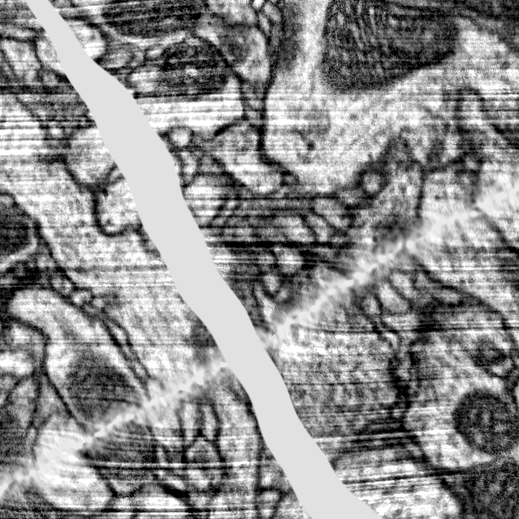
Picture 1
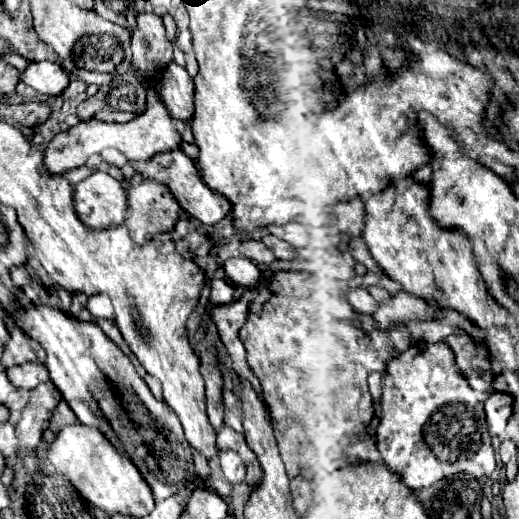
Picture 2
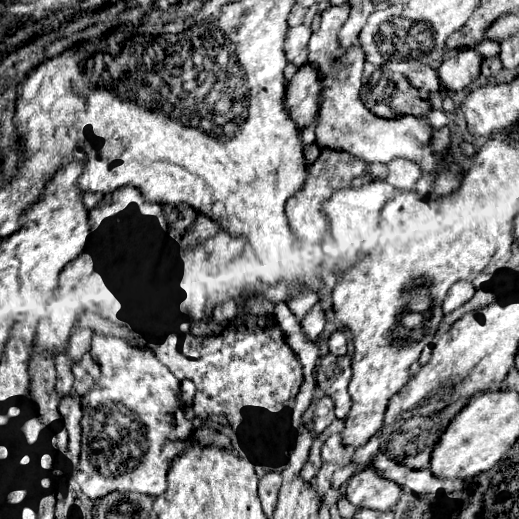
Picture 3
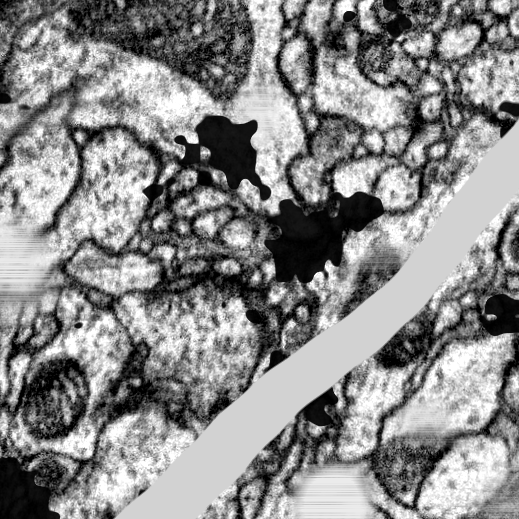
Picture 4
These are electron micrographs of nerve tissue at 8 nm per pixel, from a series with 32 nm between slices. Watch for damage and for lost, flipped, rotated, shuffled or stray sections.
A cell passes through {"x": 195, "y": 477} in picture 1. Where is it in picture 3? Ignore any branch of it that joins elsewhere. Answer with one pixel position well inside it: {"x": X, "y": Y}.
{"x": 332, "y": 452}

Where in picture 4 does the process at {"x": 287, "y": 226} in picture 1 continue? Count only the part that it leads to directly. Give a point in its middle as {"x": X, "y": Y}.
{"x": 238, "y": 236}

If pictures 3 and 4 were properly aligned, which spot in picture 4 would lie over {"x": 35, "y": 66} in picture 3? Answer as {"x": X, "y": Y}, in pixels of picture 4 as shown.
{"x": 35, "y": 19}

